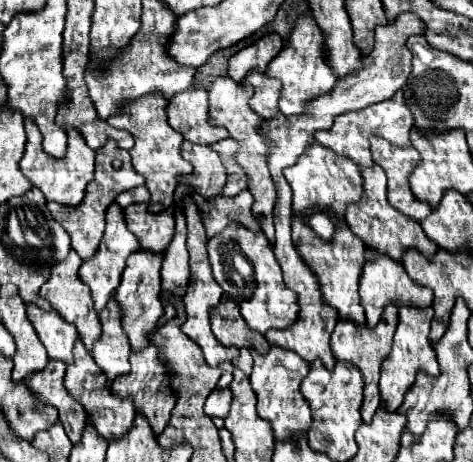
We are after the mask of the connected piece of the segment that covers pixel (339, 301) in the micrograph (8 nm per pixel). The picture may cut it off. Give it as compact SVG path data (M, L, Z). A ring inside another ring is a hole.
M296 214L294 220L292 220L292 242L294 242L294 248L298 250L300 258L306 262L306 266L318 278L324 302L328 306L336 308L338 316L342 320L352 320L354 324L364 326L366 324L364 308L360 306L360 298L358 298L358 280L360 280L360 274L362 274L364 252L366 252L364 242L360 238L356 240L356 236L350 232L346 222L338 224L334 240L324 242L304 224L304 214Z

